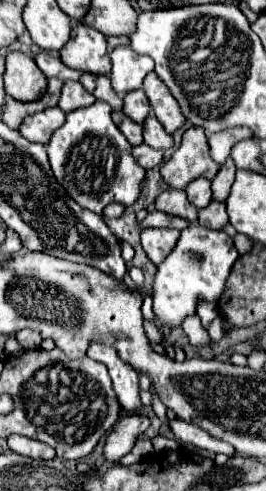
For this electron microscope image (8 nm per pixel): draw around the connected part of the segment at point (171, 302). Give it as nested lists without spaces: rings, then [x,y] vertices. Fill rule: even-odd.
[[[187,226],[181,230],[179,242],[173,252],[157,266],[153,284],[153,310],[163,324],[181,326],[183,318],[195,314],[197,300],[217,302],[223,294],[225,280],[231,274],[233,262],[237,260],[233,238],[223,230],[209,230],[201,226]]]

